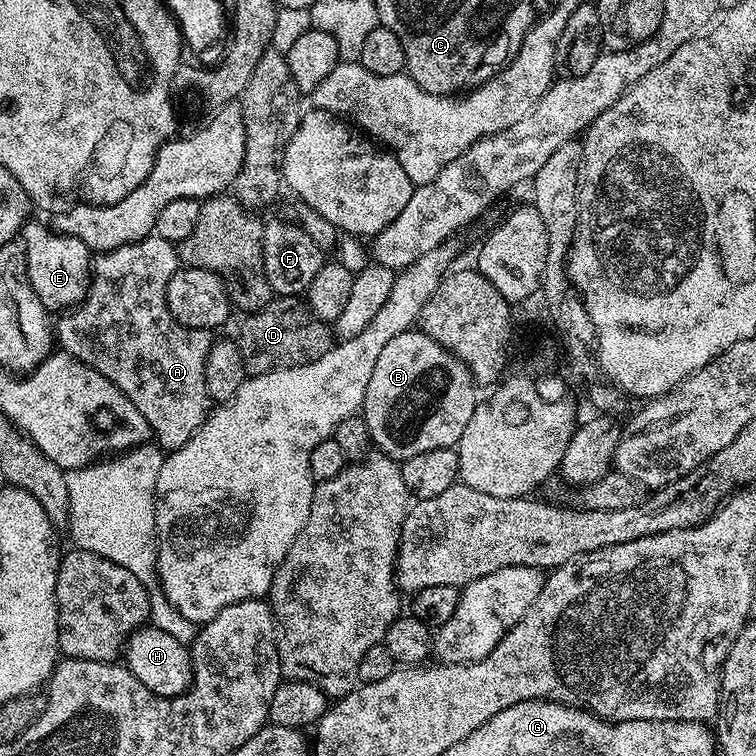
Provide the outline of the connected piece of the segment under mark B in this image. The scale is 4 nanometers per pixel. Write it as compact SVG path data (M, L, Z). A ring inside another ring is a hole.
M409 330L398 334L398 338L390 338L388 345L382 349L382 354L378 354L378 363L374 366L374 374L370 374L370 386L366 386L362 415L372 435L373 445L383 455L390 456L397 462L403 462L414 458L414 454L426 454L426 450L456 448L462 438L462 430L466 430L466 422L470 422L470 414L474 414L474 410L476 409L478 403L476 391L478 391L478 385L476 379L472 376L471 370L450 349L442 347L438 342L434 342L434 338L430 338L425 332Z

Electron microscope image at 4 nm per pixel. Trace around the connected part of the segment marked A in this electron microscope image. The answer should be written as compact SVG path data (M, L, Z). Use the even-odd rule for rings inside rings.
M155 234L129 244L123 244L109 252L96 252L92 257L92 274L88 281L88 293L85 294L84 301L76 305L75 308L65 311L61 315L64 317L60 321L57 319L54 324L54 336L59 347L63 351L69 352L74 358L78 358L82 363L98 370L98 374L110 378L110 382L114 382L114 386L118 386L118 390L122 390L122 394L126 394L126 398L130 398L130 402L134 402L134 406L138 406L142 418L146 418L149 433L154 437L155 443L164 449L165 453L181 448L199 430L210 411L210 397L206 386L206 360L214 343L213 333L207 328L182 326L176 321L174 314L170 314L170 310L166 306L166 286L170 282L170 278L174 278L179 267L181 267L181 262L177 245Z

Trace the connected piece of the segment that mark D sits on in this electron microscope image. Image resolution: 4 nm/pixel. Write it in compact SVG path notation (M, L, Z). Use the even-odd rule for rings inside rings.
M273 297L270 303L249 313L236 341L240 347L245 369L254 376L270 369L289 368L316 361L332 348L334 332L331 325L313 315L299 297Z

